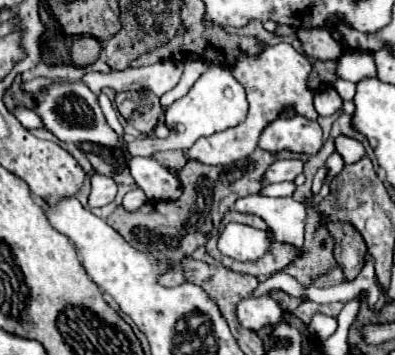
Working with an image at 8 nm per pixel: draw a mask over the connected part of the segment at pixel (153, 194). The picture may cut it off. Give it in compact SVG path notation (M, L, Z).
M132 157L128 169L150 201L176 201L182 195L180 181L152 157Z

